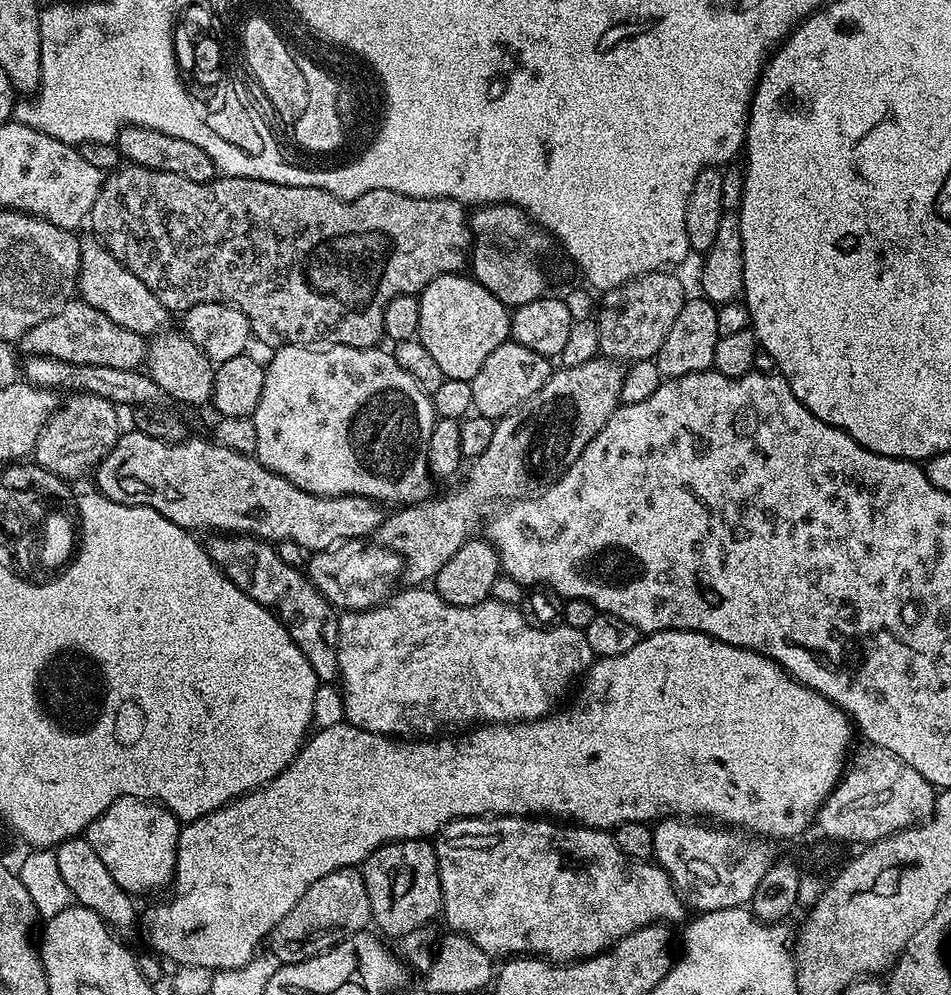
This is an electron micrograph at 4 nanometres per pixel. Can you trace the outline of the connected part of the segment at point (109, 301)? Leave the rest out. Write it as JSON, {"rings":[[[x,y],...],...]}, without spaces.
{"rings":[[[88,234],[80,240],[80,273],[76,279],[79,299],[85,300],[94,310],[102,310],[110,322],[118,322],[118,326],[126,326],[126,330],[134,330],[134,334],[151,338],[169,327],[170,313],[150,290],[146,290],[146,282],[142,278],[134,278],[130,270],[120,260],[114,258],[101,240]]]}

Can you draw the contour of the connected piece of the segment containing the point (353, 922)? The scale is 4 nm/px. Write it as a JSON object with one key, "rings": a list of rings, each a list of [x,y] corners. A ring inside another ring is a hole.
{"rings":[[[359,867],[334,868],[330,874],[317,876],[315,882],[308,885],[305,892],[300,893],[298,906],[294,906],[290,910],[290,914],[286,914],[282,918],[282,922],[278,922],[274,926],[274,930],[270,934],[270,950],[280,959],[281,964],[297,964],[323,952],[329,952],[334,945],[341,944],[346,937],[365,931],[369,927],[371,919],[370,898],[366,894],[363,871]]]}

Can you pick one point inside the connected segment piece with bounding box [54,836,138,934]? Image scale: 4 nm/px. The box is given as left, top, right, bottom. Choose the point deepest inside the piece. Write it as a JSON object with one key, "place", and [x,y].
{"place":[91,884]}

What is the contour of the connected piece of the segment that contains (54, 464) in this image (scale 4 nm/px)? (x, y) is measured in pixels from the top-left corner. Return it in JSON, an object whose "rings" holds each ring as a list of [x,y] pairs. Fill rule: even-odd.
{"rings":[[[89,392],[72,394],[68,401],[61,403],[42,426],[34,449],[35,463],[58,474],[63,480],[75,481],[75,476],[84,476],[107,456],[122,435],[117,405],[106,398]]]}

